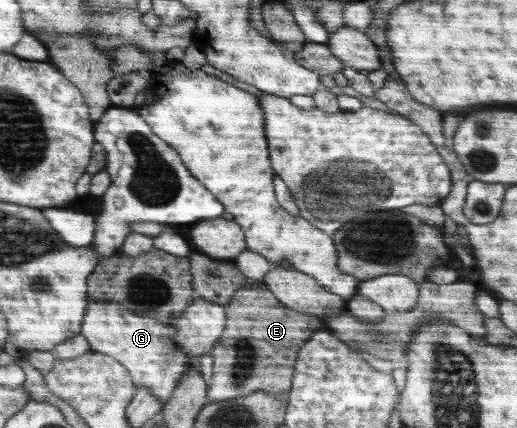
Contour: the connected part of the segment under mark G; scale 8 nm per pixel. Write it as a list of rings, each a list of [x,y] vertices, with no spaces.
[[[197,297],[179,318],[170,323],[121,310],[119,304],[113,302],[103,304],[91,300],[90,308],[80,332],[89,341],[90,350],[114,358],[127,369],[136,389],[141,386],[148,388],[163,405],[187,367],[203,354],[214,354],[214,345],[222,335],[226,322],[225,307]]]

